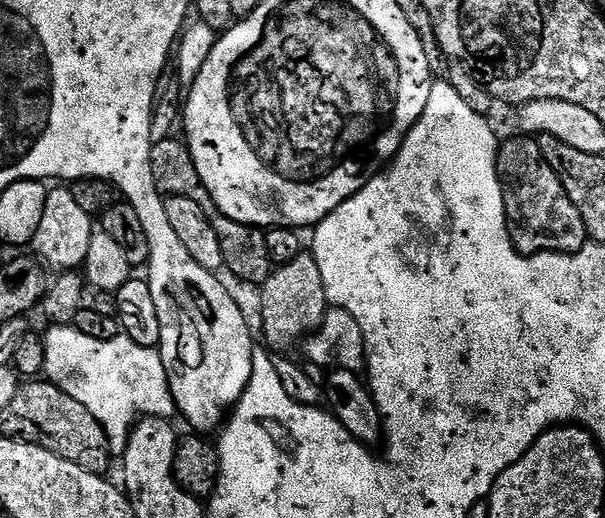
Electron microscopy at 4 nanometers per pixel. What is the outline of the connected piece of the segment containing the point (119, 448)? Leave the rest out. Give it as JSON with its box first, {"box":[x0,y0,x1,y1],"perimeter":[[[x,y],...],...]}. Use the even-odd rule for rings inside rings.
{"box":[42,325,176,456],"perimeter":[[[51,325],[46,329],[42,336],[46,378],[97,417],[112,456],[123,456],[131,428],[140,417],[170,420],[176,414],[167,370],[156,348],[137,345],[137,341],[126,337],[97,341],[85,337],[73,325]]]}

